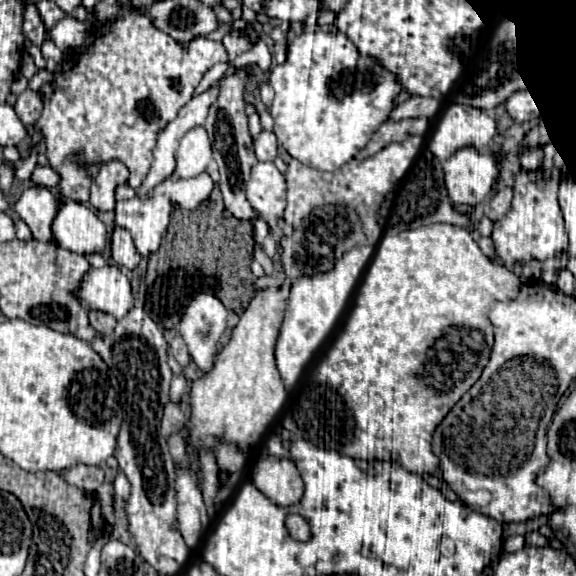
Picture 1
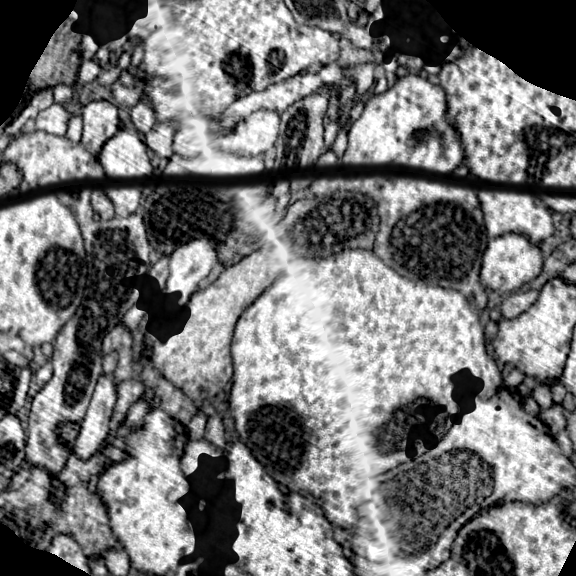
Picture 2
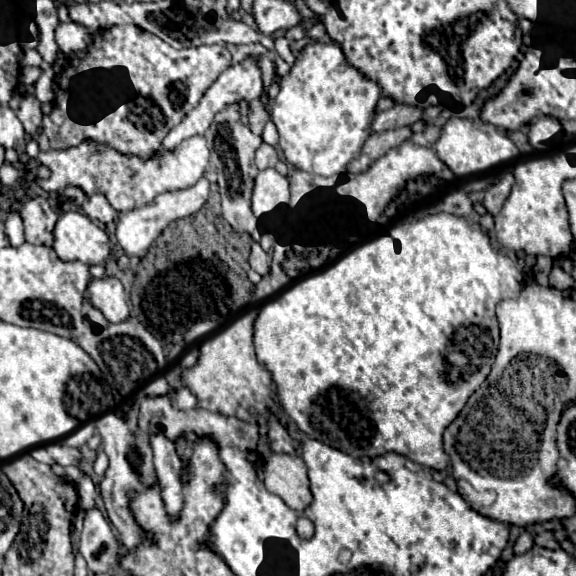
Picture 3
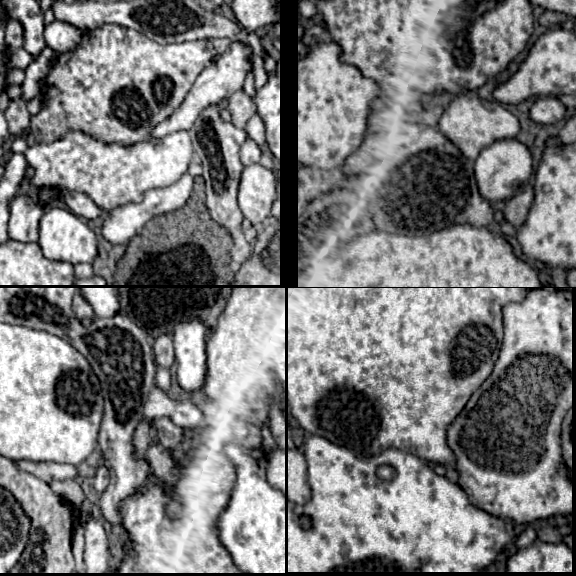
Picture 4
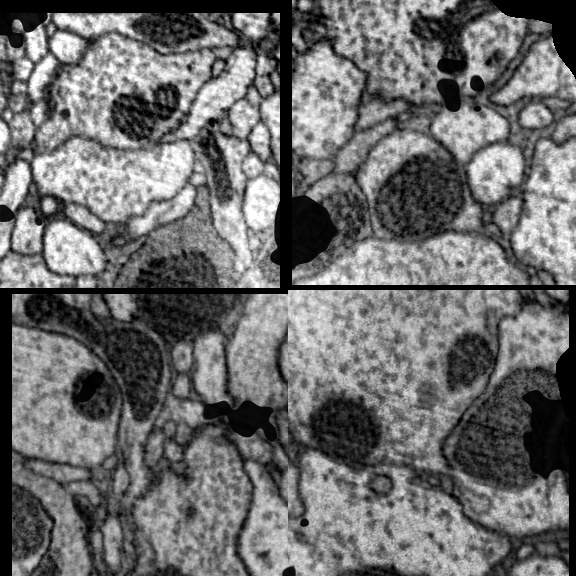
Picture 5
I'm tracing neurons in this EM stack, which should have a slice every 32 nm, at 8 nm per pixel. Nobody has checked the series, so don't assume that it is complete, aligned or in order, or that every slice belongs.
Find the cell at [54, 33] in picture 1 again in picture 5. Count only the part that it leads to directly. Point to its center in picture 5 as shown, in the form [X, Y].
[73, 47]

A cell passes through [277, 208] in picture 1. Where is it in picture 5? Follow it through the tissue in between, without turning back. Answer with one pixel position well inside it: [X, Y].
[263, 199]

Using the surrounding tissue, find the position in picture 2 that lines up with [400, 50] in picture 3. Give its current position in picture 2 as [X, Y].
[494, 128]

